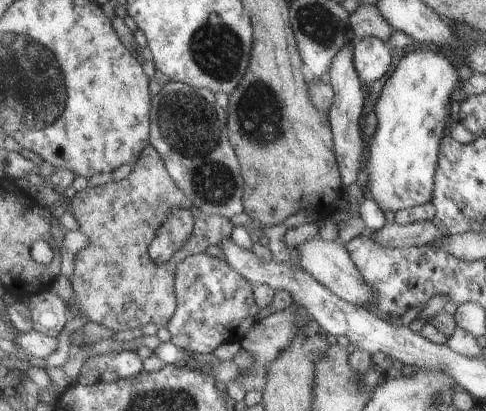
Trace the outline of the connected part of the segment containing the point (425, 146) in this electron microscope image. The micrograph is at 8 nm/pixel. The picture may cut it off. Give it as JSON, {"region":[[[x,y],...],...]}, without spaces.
{"region":[[[414,48],[412,49],[414,53],[410,53],[410,55],[406,55],[400,65],[397,67],[394,75],[387,81],[385,88],[379,98],[377,103],[376,111],[379,116],[379,132],[376,133],[376,136],[368,140],[368,149],[370,157],[368,159],[367,166],[365,171],[369,173],[369,181],[367,187],[369,188],[368,195],[375,202],[377,202],[383,212],[391,211],[391,212],[400,212],[402,210],[406,210],[407,208],[412,208],[418,205],[423,205],[429,202],[433,202],[435,197],[435,186],[436,186],[436,175],[439,171],[440,164],[440,155],[441,155],[441,145],[443,144],[444,135],[446,135],[446,127],[448,127],[448,117],[450,117],[450,113],[454,115],[454,106],[453,111],[450,111],[450,101],[452,101],[452,91],[456,89],[456,85],[458,85],[458,81],[461,81],[462,85],[462,73],[458,75],[458,69],[456,69],[456,65],[443,55],[441,51],[436,53],[436,51],[426,51],[426,49]]]}

